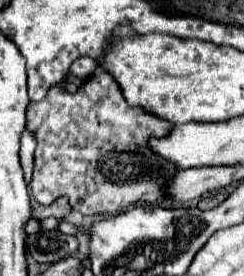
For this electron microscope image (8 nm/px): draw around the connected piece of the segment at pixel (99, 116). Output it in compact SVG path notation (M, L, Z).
M101 66L75 94L63 94L59 84L45 100L29 104L27 128L37 136L31 190L39 204L67 196L81 214L115 216L139 202L159 204L169 198L167 184L179 168L155 154L149 138L163 138L171 124L141 106L129 106L117 80Z

